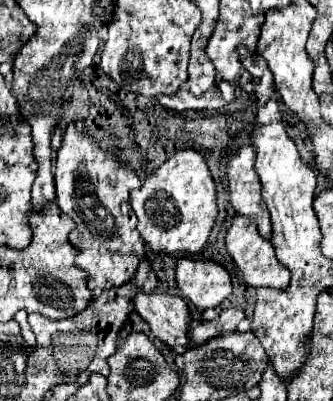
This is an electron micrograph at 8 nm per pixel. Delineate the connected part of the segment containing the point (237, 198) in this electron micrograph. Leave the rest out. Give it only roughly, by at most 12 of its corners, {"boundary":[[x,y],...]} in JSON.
{"boundary":[[254,147],[228,163],[228,191],[236,213],[258,223],[270,239],[270,215],[254,171]]}

